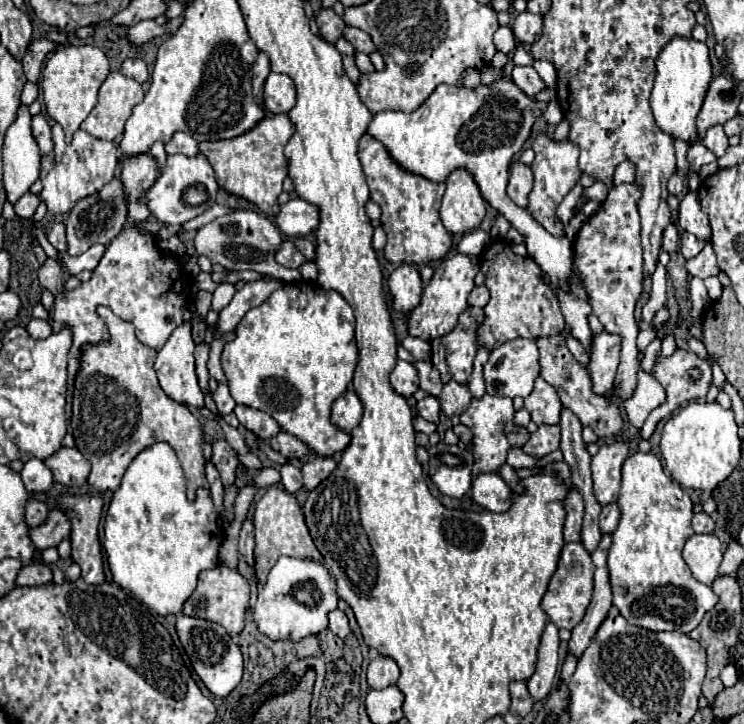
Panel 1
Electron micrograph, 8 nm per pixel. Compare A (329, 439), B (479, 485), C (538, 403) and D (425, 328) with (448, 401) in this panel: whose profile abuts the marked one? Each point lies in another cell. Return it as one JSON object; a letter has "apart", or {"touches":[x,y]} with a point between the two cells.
{"A":"apart","B":"apart","C":"apart","D":"apart"}

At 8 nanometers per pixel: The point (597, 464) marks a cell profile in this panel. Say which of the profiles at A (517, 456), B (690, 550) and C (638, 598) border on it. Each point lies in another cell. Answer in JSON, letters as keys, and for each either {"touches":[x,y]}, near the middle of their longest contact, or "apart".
{"A":"apart","B":"apart","C":{"touches":[621,477]}}

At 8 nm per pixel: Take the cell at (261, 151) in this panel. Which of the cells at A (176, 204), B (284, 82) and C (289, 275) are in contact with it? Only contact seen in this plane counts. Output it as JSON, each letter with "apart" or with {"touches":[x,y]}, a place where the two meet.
{"A":{"touches":[212,168]},"B":{"touches":[277,113]},"C":{"touches":[265,214]}}

